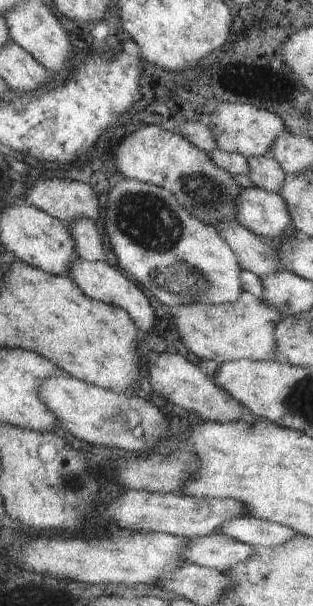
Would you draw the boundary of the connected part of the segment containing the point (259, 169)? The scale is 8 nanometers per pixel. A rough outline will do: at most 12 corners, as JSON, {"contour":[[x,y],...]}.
{"contour":[[267,155],[248,158],[255,187],[280,194],[288,174]]}

